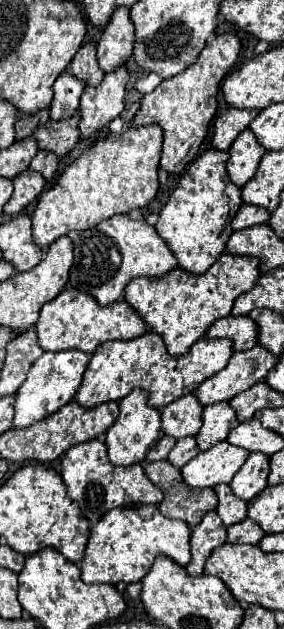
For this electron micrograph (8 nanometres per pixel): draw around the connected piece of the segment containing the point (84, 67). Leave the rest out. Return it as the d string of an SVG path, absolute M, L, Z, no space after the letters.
M84 44L76 52L76 56L74 56L72 64L70 64L72 76L86 82L86 86L98 86L102 82L102 78L104 78L102 70L98 66L98 58L96 58L94 50L96 50L94 44Z

